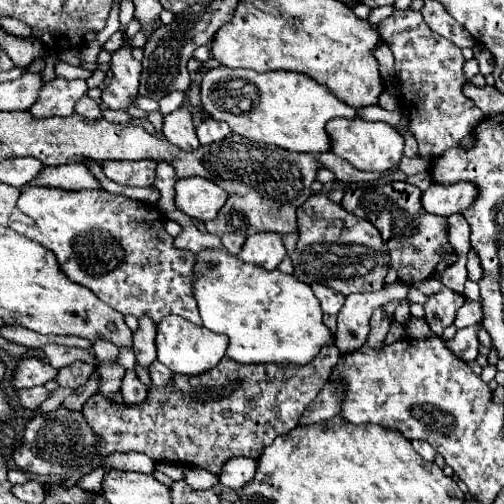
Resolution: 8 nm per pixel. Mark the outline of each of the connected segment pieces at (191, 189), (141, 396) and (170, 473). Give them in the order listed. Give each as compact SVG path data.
M201 176L177 180L175 184L175 206L187 216L203 222L213 220L225 200L227 192Z
M133 370L125 372L123 384L121 384L121 396L123 396L125 404L137 404L147 398L147 388L145 388L145 384L141 384L141 380L137 378L137 374Z
M169 462L156 463L156 469L163 472L173 481L183 480L183 467L179 464L171 464Z

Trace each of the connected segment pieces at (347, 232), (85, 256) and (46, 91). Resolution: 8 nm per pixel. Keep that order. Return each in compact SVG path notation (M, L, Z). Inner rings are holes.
M311 194L309 200L301 208L297 208L297 226L299 226L299 242L295 252L291 254L291 260L295 266L293 276L297 280L305 284L313 284L313 282L327 284L329 288L341 292L343 296L349 296L353 292L373 292L383 288L385 276L389 270L389 256L373 224L345 212L339 204L331 202L325 194Z
M25 186L21 188L21 196L17 200L17 208L35 220L33 226L13 224L11 228L51 250L59 262L61 272L75 284L81 284L95 292L105 304L113 310L125 314L133 314L135 318L149 314L153 322L159 322L167 314L183 316L193 324L201 324L197 302L193 300L193 252L177 250L173 246L173 238L165 232L165 222L161 212L125 198L117 194L109 194L107 190L61 190L61 188L45 188L45 186Z
M53 78L51 82L43 84L41 96L37 104L29 110L35 118L51 118L51 116L71 116L75 114L77 100L87 92L85 80L65 80Z

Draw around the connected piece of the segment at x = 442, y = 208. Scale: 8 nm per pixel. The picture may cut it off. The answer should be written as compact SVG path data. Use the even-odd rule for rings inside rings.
M467 182L453 184L453 186L431 184L421 196L421 204L423 204L425 212L447 218L451 214L457 214L457 212L469 208L469 204L475 200L475 196L477 196L477 188Z

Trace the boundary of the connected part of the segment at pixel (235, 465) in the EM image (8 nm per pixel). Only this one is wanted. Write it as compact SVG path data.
M235 456L233 460L225 462L225 468L221 468L219 482L223 486L227 486L227 488L239 490L249 480L253 480L255 468L257 468L257 462L253 458L239 458L239 456Z

